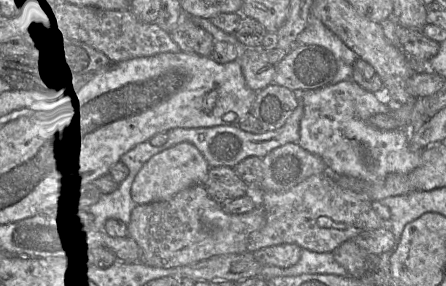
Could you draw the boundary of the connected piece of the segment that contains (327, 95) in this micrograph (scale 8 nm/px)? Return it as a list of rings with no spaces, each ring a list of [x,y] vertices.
[[[350,79],[303,91],[301,101],[303,115],[297,144],[320,157],[333,176],[345,175],[372,182],[392,173],[409,173],[420,164],[422,150],[410,145],[408,130],[379,130],[367,123],[371,116],[391,109],[391,102],[384,93],[376,95]]]

